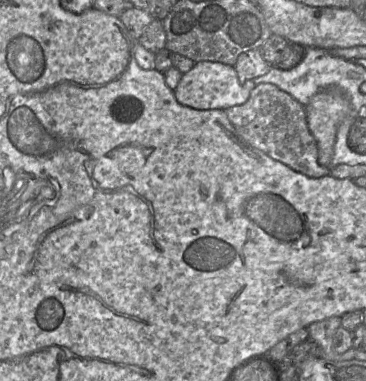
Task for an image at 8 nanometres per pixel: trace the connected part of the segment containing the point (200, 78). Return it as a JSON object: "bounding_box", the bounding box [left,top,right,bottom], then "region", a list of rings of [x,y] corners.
{"bounding_box":[174,61,255,110],"region":[[[203,61],[195,63],[190,71],[182,75],[179,84],[174,90],[174,95],[179,104],[193,109],[226,110],[230,107],[246,103],[255,86],[252,80],[241,83],[234,66]]]}

